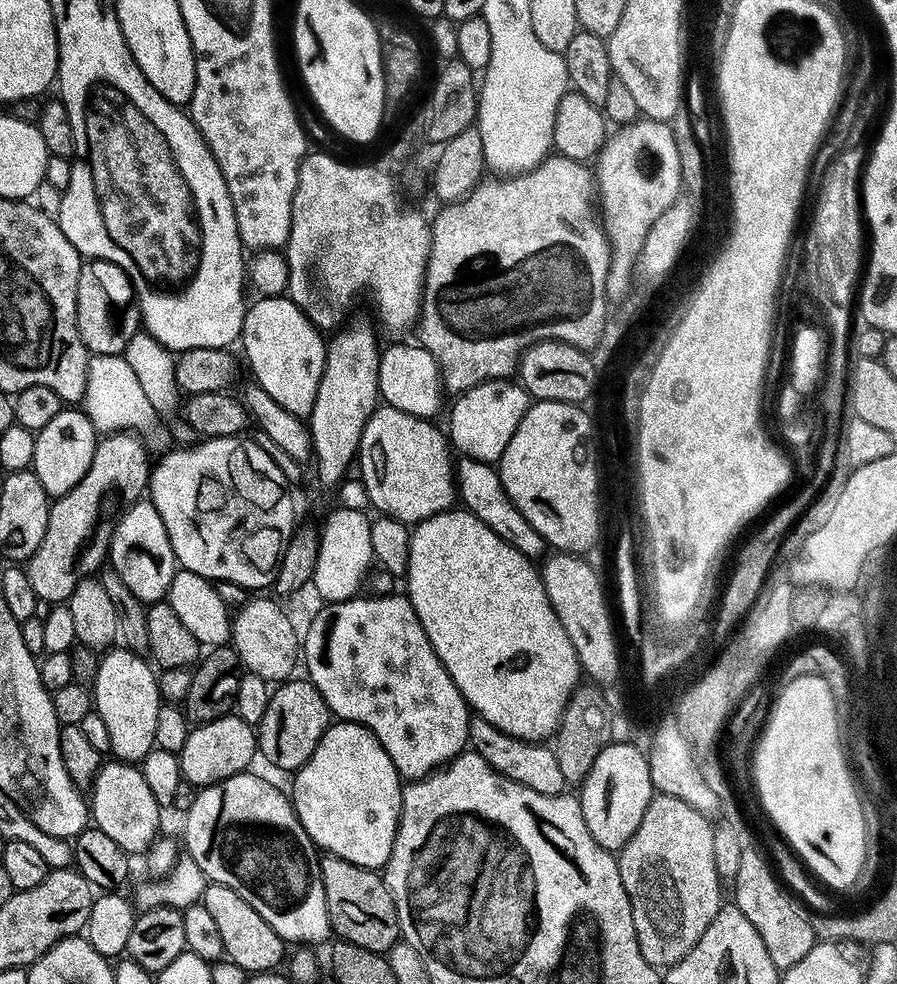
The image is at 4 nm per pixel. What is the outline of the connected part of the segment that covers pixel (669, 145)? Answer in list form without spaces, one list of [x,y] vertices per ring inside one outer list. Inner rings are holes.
[[[637,118],[617,127],[604,141],[594,160],[594,183],[602,205],[602,223],[612,249],[606,290],[612,298],[623,298],[633,291],[632,274],[643,242],[655,219],[681,195],[682,161],[674,142],[671,123]],[[604,203],[604,208],[603,208]]]

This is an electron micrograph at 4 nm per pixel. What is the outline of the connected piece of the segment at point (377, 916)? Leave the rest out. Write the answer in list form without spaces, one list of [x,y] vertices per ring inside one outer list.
[[[325,855],[320,861],[322,886],[326,890],[326,906],[331,931],[341,941],[386,954],[401,939],[394,898],[379,871],[354,866],[337,856]]]

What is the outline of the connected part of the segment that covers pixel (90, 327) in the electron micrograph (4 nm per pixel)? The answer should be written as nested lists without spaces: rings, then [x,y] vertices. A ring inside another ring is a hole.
[[[85,259],[78,274],[78,334],[82,334],[82,342],[92,356],[123,354],[127,350],[127,343],[142,328],[140,309],[134,299],[133,282],[124,272],[124,264],[112,260]]]

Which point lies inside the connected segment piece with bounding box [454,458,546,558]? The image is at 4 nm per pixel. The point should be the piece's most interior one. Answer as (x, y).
(479, 487)

